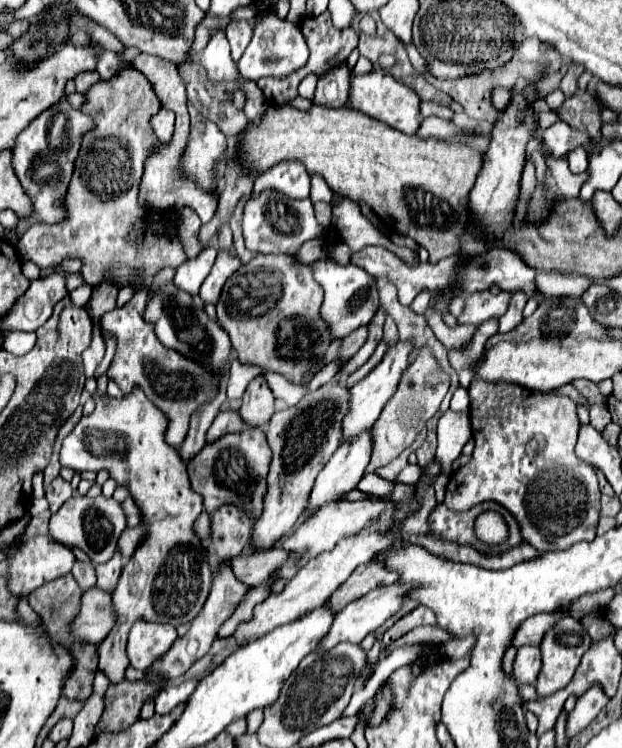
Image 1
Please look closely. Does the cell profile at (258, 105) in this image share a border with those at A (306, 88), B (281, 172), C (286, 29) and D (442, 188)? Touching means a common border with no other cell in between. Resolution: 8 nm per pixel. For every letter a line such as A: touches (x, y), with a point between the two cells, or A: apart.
A: apart
B: apart
C: touches (248, 79)
D: touches (261, 116)

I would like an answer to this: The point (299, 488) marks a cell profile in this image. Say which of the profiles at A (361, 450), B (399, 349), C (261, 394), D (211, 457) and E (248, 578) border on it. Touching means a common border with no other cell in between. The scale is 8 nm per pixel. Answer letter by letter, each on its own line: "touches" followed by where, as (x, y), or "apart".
A: touches (318, 474)
B: touches (345, 415)
C: touches (269, 419)
D: touches (266, 478)
E: touches (260, 550)

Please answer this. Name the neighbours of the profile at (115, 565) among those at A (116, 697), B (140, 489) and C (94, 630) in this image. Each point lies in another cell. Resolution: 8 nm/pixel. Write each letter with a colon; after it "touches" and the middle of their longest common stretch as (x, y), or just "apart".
A: apart
B: touches (119, 577)
C: touches (103, 589)

